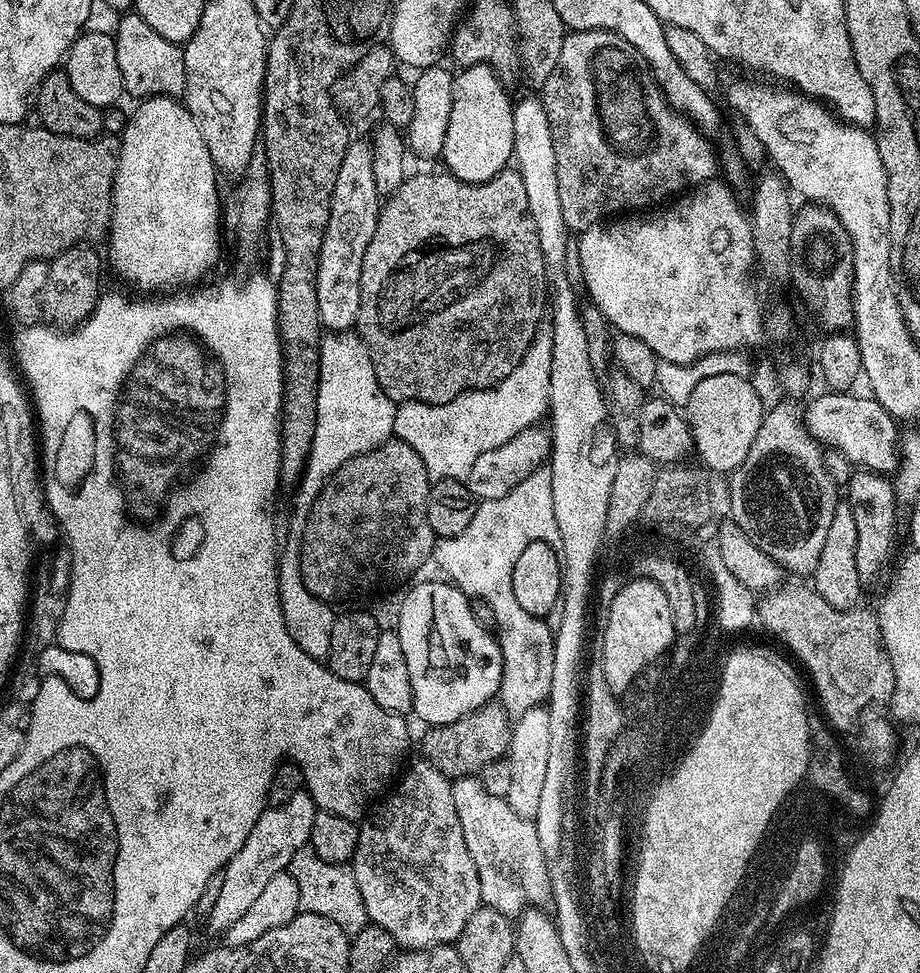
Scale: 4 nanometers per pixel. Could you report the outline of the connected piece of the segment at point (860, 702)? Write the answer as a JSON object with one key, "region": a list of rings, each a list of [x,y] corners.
{"region":[[[781,585],[759,601],[756,614],[759,623],[792,650],[810,672],[820,706],[829,722],[840,730],[848,730],[861,721],[872,704],[885,705],[891,699],[893,663],[873,611],[858,606],[840,611],[830,606],[813,587],[806,586]]]}

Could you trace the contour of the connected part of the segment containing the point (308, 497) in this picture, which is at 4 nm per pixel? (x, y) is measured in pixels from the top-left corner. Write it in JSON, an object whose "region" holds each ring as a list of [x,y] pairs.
{"region":[[[355,331],[328,332],[321,335],[314,438],[304,471],[300,473],[295,485],[296,497],[292,504],[296,509],[292,512],[292,529],[288,532],[288,541],[285,544],[283,541],[276,566],[278,594],[282,602],[282,618],[286,618],[286,630],[290,630],[290,638],[294,638],[294,642],[298,642],[298,646],[310,658],[321,662],[328,659],[334,611],[332,612],[333,605],[329,601],[319,600],[317,596],[310,594],[310,590],[306,590],[306,582],[302,582],[300,537],[304,522],[324,485],[345,462],[364,452],[374,451],[390,439],[396,409],[394,401],[386,395],[382,386],[378,386],[370,354]]]}

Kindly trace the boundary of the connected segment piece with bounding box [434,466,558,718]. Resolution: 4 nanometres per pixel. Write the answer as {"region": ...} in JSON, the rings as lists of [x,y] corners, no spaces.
{"region":[[[541,466],[514,490],[510,490],[510,494],[479,501],[470,526],[466,526],[466,530],[457,536],[439,537],[434,549],[434,561],[445,572],[443,575],[465,596],[472,600],[484,600],[494,610],[497,623],[494,635],[500,642],[502,654],[502,682],[498,700],[512,718],[543,705],[550,694],[550,678],[554,678],[553,629],[550,624],[548,628],[547,619],[526,614],[526,610],[518,606],[512,585],[514,562],[518,562],[522,550],[526,550],[530,542],[555,541],[557,530],[558,522],[554,522],[552,469]]]}

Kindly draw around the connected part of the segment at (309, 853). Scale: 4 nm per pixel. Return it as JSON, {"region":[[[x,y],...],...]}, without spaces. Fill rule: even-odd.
{"region":[[[305,846],[294,854],[290,871],[294,882],[298,882],[298,902],[302,912],[322,914],[330,918],[330,922],[338,922],[338,926],[349,934],[363,930],[366,923],[364,903],[351,867],[322,862],[311,846]]]}

